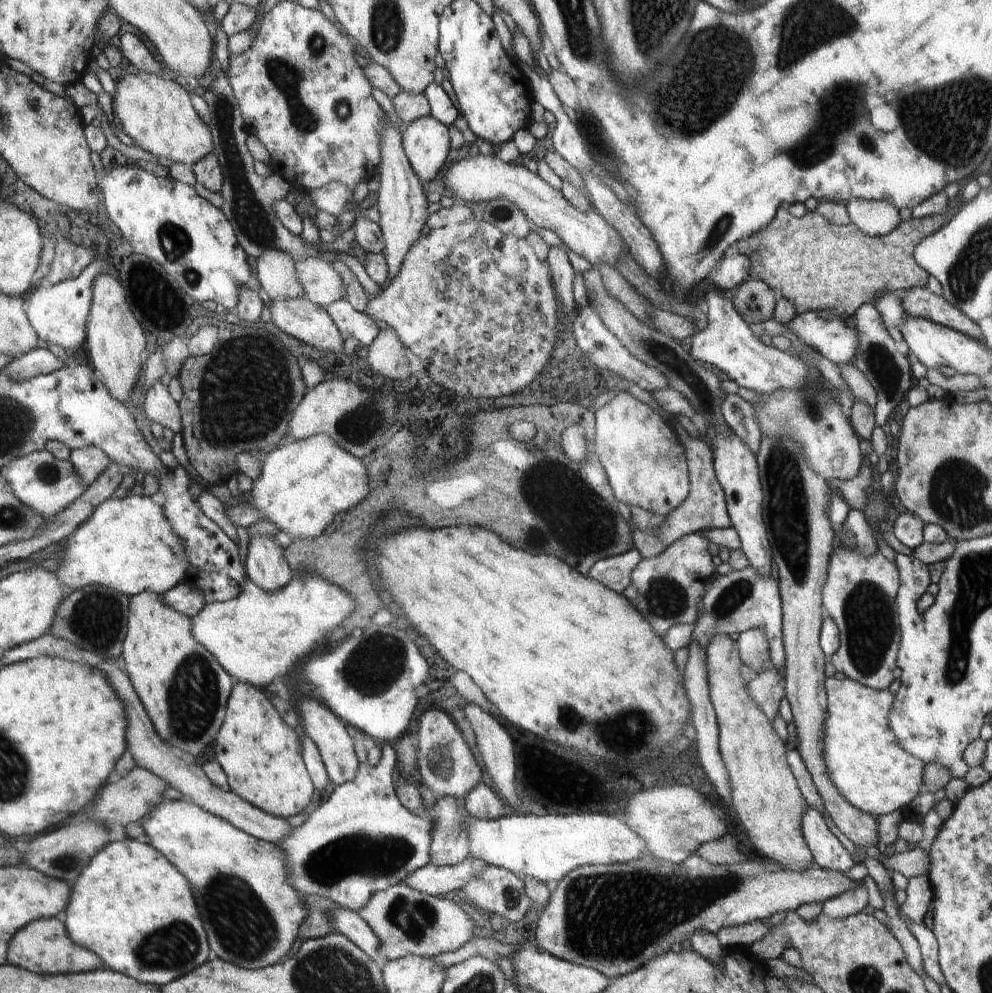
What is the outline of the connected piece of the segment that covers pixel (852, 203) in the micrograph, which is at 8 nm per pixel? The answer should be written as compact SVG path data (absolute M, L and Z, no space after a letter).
M850 199L845 205L851 223L871 237L887 235L902 222L900 211L886 201Z

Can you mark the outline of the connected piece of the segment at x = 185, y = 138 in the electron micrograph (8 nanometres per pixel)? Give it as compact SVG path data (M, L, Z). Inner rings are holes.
M140 71L138 74L126 73L119 78L115 85L116 93L111 102L114 118L120 121L121 129L134 140L134 144L138 148L171 162L189 166L213 152L214 143L211 137L211 130L194 110L186 86L144 71Z

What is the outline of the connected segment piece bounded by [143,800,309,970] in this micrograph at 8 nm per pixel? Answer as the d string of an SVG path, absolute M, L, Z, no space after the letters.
M190 800L160 803L153 809L143 828L159 853L190 883L196 906L207 932L209 947L218 958L258 970L282 962L300 936L300 925L309 916L309 908L302 893L288 882L287 858L278 845L261 841L236 828L231 822L200 808Z

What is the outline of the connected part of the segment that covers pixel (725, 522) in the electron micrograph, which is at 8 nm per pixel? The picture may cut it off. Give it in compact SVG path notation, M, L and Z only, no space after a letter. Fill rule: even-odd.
M661 408L660 411L655 410L657 413L662 414L662 418L666 422L670 422L670 426L675 430L675 433L679 436L683 447L685 448L685 453L687 456L688 470L689 470L689 483L690 490L687 496L687 499L678 507L675 508L672 512L669 512L665 517L667 518L661 529L656 533L647 533L641 531L640 529L633 528L631 532L631 539L633 540L634 548L638 549L638 552L641 554L643 559L649 559L650 557L658 556L668 545L671 545L673 542L676 542L679 538L682 538L684 535L689 535L692 533L699 533L700 531L709 531L710 529L725 529L731 526L731 518L729 517L727 511L727 502L725 499L725 492L721 487L721 484L718 482L714 467L713 467L713 452L711 448L706 444L702 439L691 438L684 427L668 414L664 409Z

